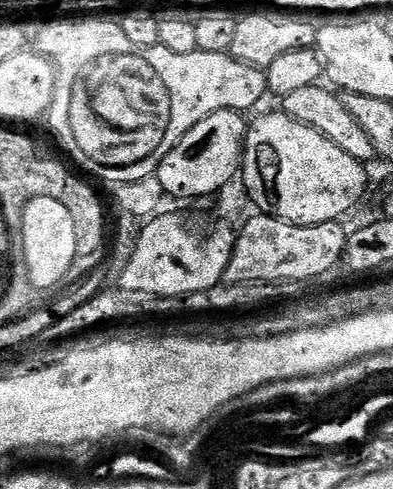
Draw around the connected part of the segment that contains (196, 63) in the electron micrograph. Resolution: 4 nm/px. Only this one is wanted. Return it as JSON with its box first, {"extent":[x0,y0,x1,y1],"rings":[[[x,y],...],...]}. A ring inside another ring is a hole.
{"extent":[101,45,268,183],"rings":[[[157,45],[150,46],[150,62],[162,72],[164,80],[168,82],[168,86],[172,90],[174,116],[172,116],[172,128],[168,130],[168,136],[166,136],[166,144],[158,152],[156,160],[134,166],[128,172],[118,172],[118,176],[114,176],[114,172],[108,172],[101,179],[103,183],[139,182],[145,178],[155,177],[152,168],[158,170],[164,156],[168,156],[168,152],[172,152],[172,148],[176,148],[176,144],[180,139],[192,127],[200,124],[200,120],[204,120],[209,114],[217,110],[247,112],[246,110],[252,109],[262,97],[267,97],[268,94],[265,73],[257,66],[251,66],[248,63],[236,60],[228,52],[217,54],[216,52],[204,52],[198,49],[191,54],[177,54],[176,52],[168,52],[168,48]]]}

